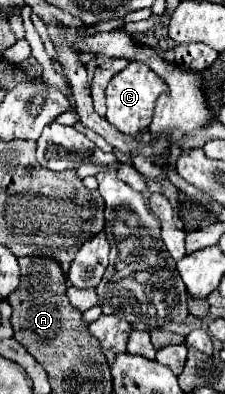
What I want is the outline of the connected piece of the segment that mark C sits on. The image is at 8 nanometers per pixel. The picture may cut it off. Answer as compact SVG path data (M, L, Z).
M131 61L107 85L107 93L105 93L105 97L107 97L107 115L105 117L121 133L139 135L145 127L149 127L151 117L153 117L153 109L155 109L155 101L163 93L167 93L167 87L163 83L163 79L157 73L153 73L145 63Z

